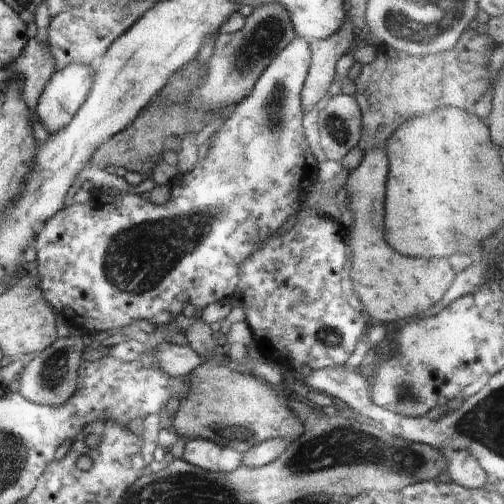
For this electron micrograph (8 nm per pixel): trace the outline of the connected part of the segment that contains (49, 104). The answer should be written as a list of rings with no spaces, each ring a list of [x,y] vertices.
[[[72,63],[64,70],[54,72],[48,84],[45,84],[44,90],[38,99],[35,112],[39,116],[39,120],[42,121],[42,126],[48,130],[50,135],[66,128],[74,118],[74,115],[79,111],[91,90],[94,71],[95,66],[89,67]]]

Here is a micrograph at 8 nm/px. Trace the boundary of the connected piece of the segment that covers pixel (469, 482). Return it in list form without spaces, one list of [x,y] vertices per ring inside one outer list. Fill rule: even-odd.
[[[464,450],[452,454],[448,462],[448,472],[456,484],[466,486],[466,488],[482,488],[486,484],[486,472]]]

